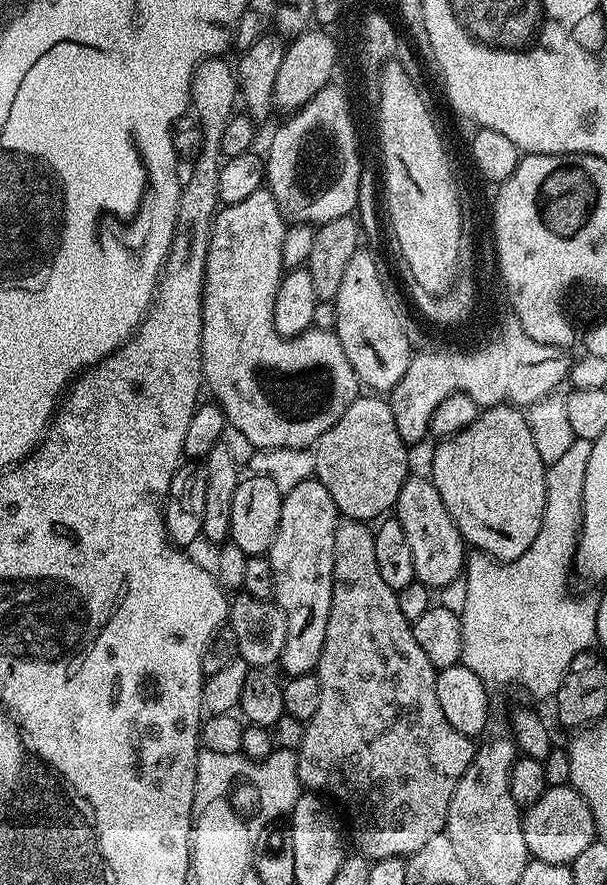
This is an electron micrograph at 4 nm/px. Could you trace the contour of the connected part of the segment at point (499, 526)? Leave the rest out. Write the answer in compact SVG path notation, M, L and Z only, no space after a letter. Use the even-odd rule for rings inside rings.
M511 404L485 408L470 426L437 444L440 445L432 456L430 479L438 494L442 494L442 502L446 502L446 510L464 537L465 545L501 562L522 558L534 538L538 538L546 510L546 466L534 447L534 434L530 434L527 415Z

